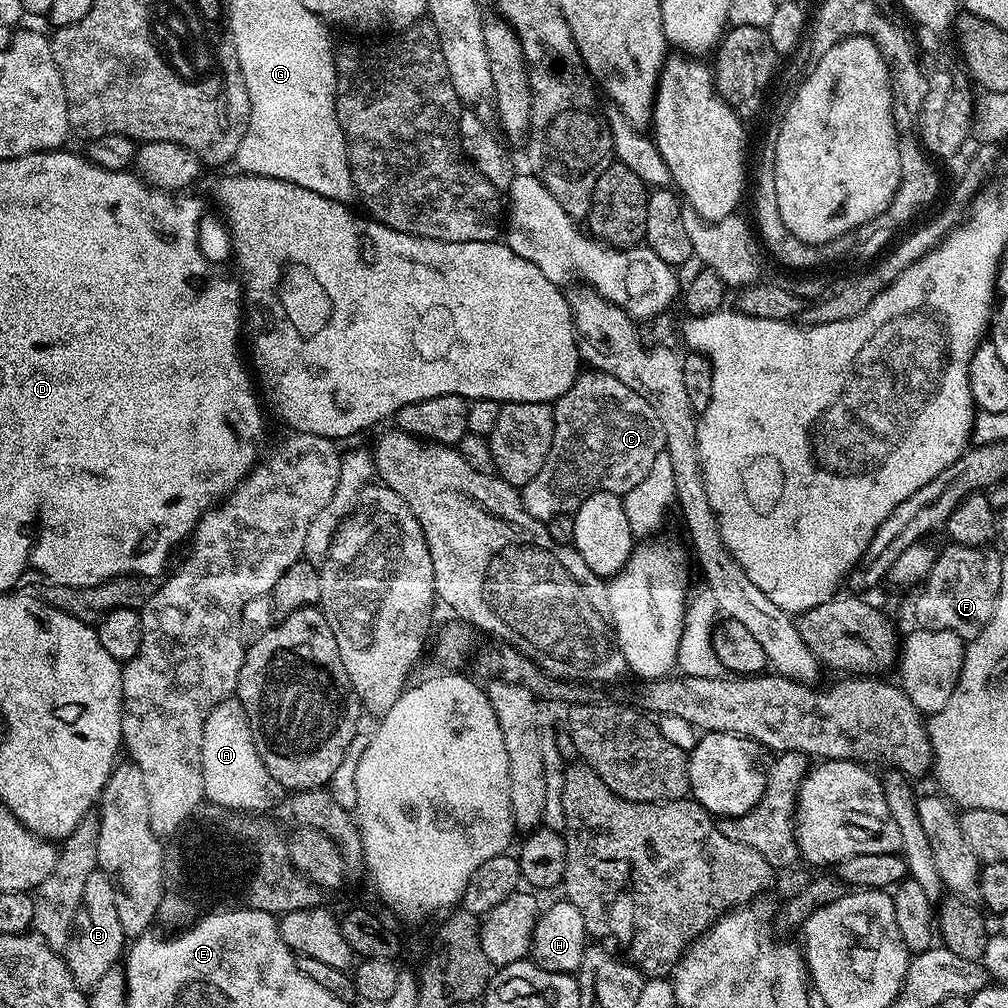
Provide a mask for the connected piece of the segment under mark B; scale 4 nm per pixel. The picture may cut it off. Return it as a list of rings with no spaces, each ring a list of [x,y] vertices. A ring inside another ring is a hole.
[[[105,872],[90,874],[82,890],[82,902],[78,906],[76,920],[72,924],[72,937],[62,955],[68,961],[68,969],[78,987],[91,990],[106,970],[117,967],[126,952],[126,937],[122,922],[118,919],[116,885]],[[125,943],[125,944],[124,944]]]

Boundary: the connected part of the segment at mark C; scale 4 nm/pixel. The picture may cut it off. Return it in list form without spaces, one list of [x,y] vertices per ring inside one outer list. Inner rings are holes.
[[[595,370],[585,371],[573,382],[570,390],[566,390],[566,394],[557,398],[554,402],[555,446],[544,459],[542,470],[538,470],[532,481],[522,488],[524,508],[535,520],[547,522],[555,516],[572,514],[579,506],[581,497],[589,492],[609,491],[623,497],[625,492],[634,490],[634,486],[646,478],[650,466],[654,466],[655,455],[664,451],[662,422],[658,422],[658,414],[651,410],[628,412],[628,399],[628,387],[621,380]]]

